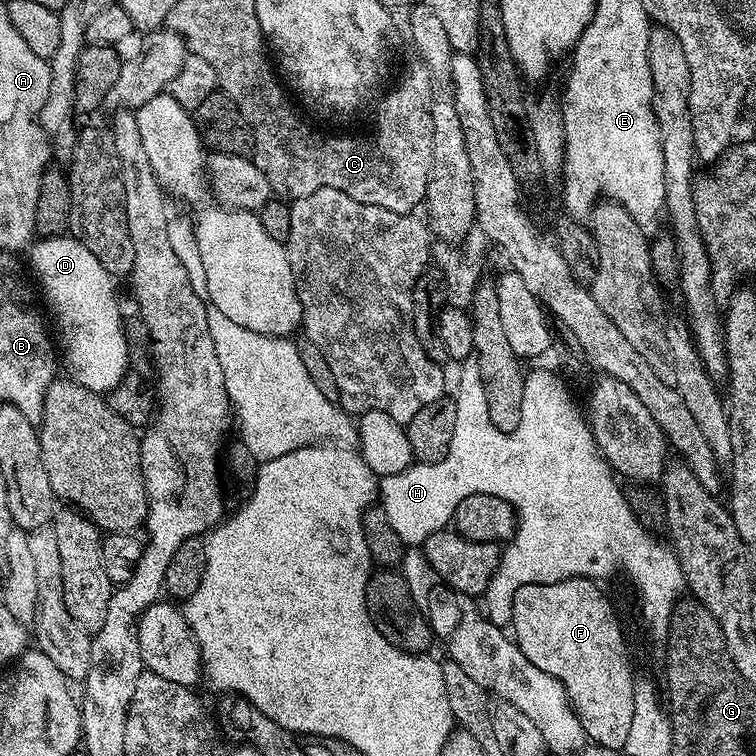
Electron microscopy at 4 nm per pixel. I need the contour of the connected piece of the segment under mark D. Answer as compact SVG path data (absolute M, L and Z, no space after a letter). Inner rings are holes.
M71 234L45 236L37 239L31 248L32 253L29 254L27 263L30 265L34 280L36 275L35 283L38 288L40 283L39 291L42 293L46 308L48 303L47 311L50 316L52 311L52 316L56 319L56 328L60 331L58 344L62 349L63 363L65 360L69 370L72 371L69 372L71 379L86 386L86 390L91 392L112 393L124 381L124 376L128 372L128 339L124 337L124 320L122 315L120 316L120 304L116 301L117 281L104 269L102 262L98 262L98 258L94 258L94 254L90 254L90 250L86 250L86 246L82 246L82 242L78 242Z

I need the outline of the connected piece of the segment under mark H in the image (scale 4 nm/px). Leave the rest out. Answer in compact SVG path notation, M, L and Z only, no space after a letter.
M445 457L436 464L416 462L398 474L379 479L379 507L384 509L390 526L406 546L423 545L430 534L443 531L455 519L458 504L468 497L460 496L460 492L452 492L452 488L444 488L444 464L448 464Z

